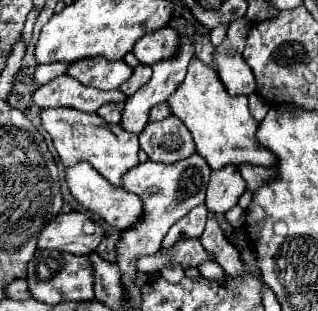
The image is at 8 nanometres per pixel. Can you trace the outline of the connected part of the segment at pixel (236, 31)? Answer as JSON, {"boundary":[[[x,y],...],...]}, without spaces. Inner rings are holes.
{"boundary":[[[246,17],[232,21],[226,39],[222,41],[220,47],[214,49],[214,61],[218,65],[220,81],[230,95],[256,93],[256,79],[250,67],[242,59],[248,31],[250,31],[250,21]]]}

